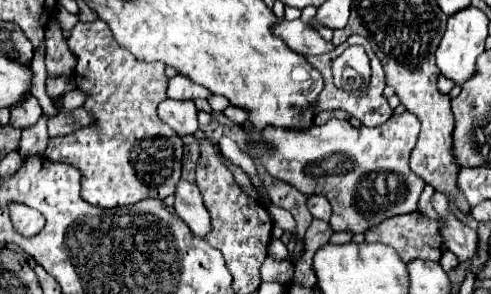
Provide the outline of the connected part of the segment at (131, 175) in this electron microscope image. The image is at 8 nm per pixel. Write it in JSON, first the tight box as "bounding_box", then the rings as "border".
{"bounding_box":[44,20,182,208],"border":[[[102,20],[96,22],[78,22],[68,38],[70,50],[76,54],[78,64],[74,72],[74,80],[78,84],[78,90],[84,90],[88,94],[88,100],[84,108],[88,112],[94,112],[96,124],[88,128],[80,128],[74,134],[50,138],[44,158],[52,162],[70,164],[80,170],[82,174],[82,198],[100,208],[120,208],[120,206],[132,206],[136,202],[156,198],[164,200],[166,196],[174,194],[176,182],[180,180],[180,162],[182,162],[182,138],[158,118],[158,104],[166,100],[166,74],[164,74],[164,62],[142,62],[136,60],[124,46],[120,46],[108,24]]]}

